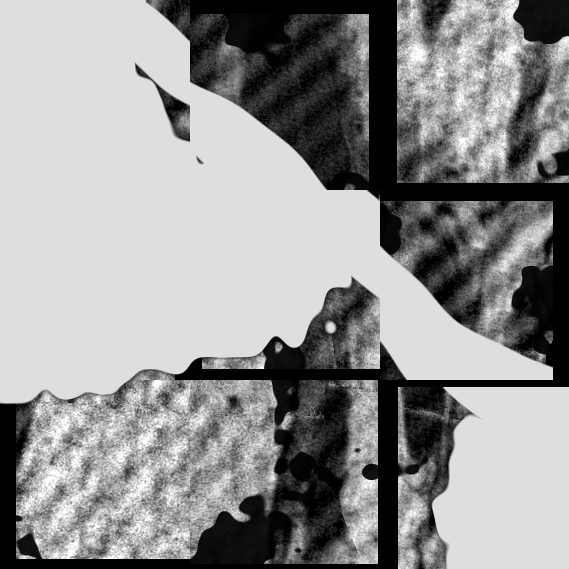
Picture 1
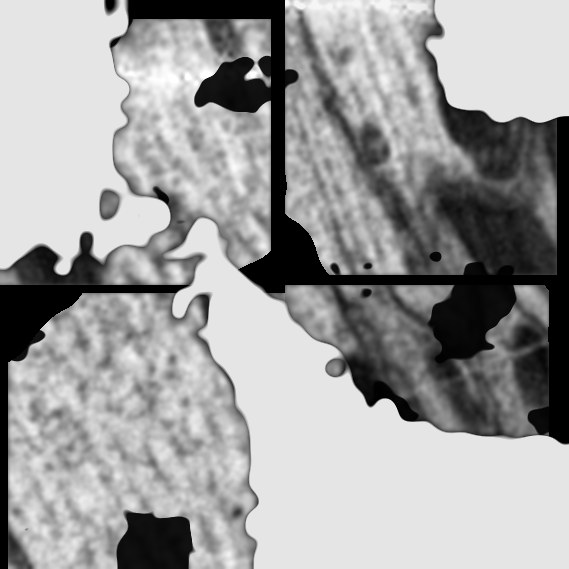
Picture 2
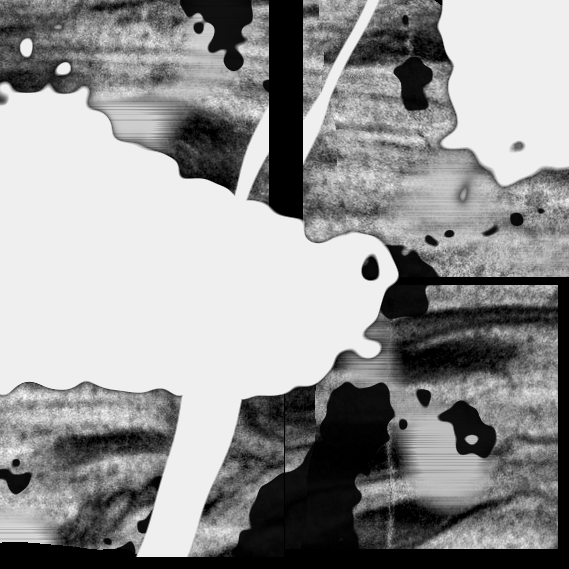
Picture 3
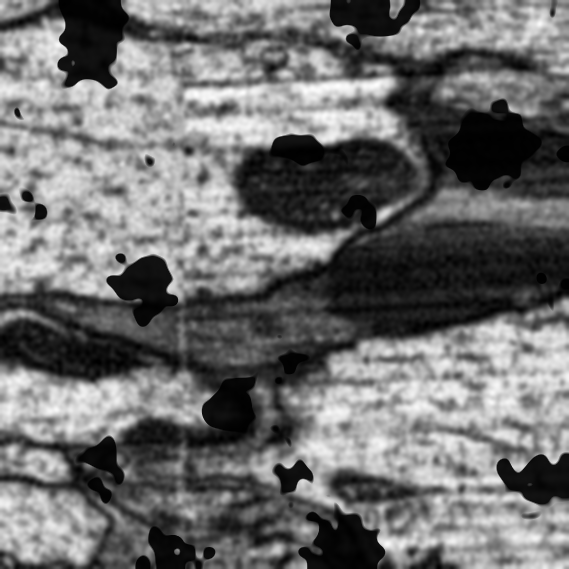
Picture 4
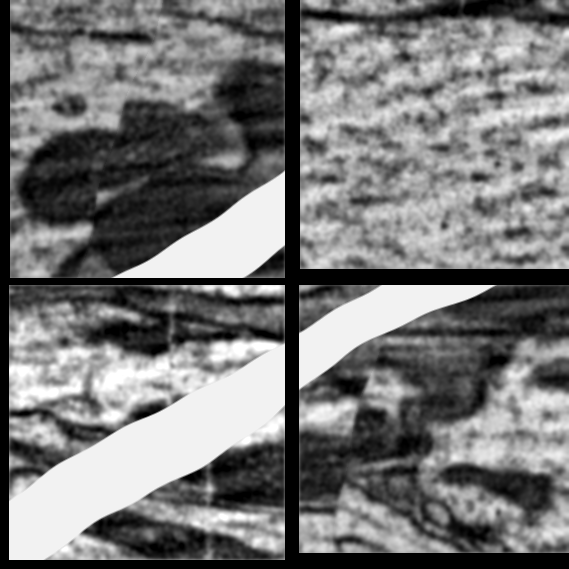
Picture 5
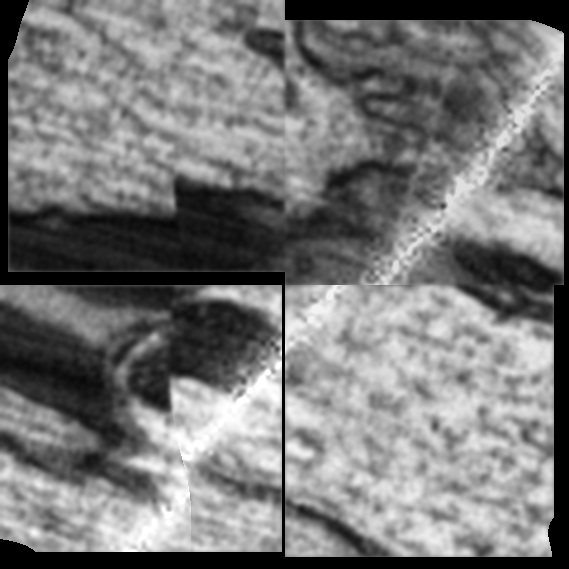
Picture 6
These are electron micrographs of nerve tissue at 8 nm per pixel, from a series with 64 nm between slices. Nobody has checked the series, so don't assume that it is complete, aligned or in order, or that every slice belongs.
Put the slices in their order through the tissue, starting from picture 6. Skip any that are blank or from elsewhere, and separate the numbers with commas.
6, 4, 2, 1, 3, 5

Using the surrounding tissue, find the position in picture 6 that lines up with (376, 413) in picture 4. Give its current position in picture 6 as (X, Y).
(235, 113)

